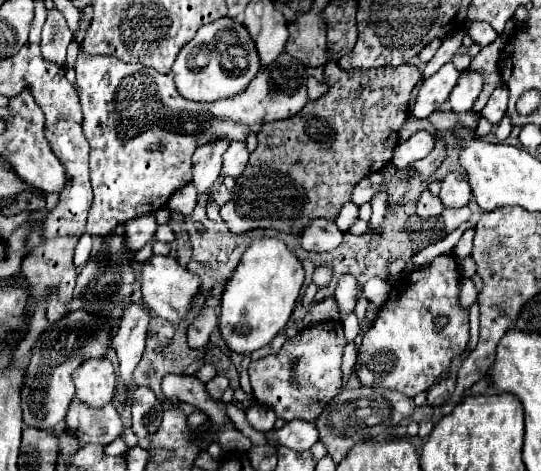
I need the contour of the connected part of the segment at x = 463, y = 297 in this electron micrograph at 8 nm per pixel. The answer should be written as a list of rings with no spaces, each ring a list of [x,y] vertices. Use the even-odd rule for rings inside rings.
[[[469,278],[461,280],[461,288],[459,288],[459,304],[463,308],[471,308],[471,304],[477,300],[477,290],[473,286],[473,282]]]

